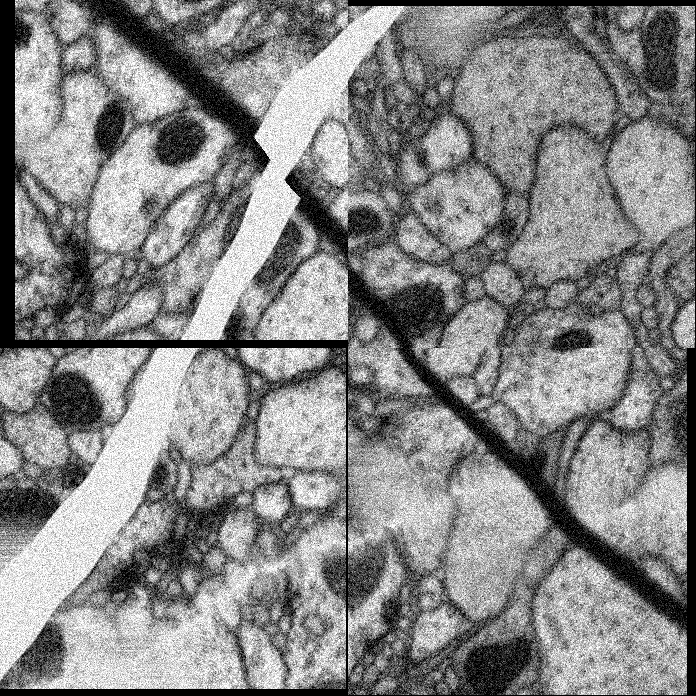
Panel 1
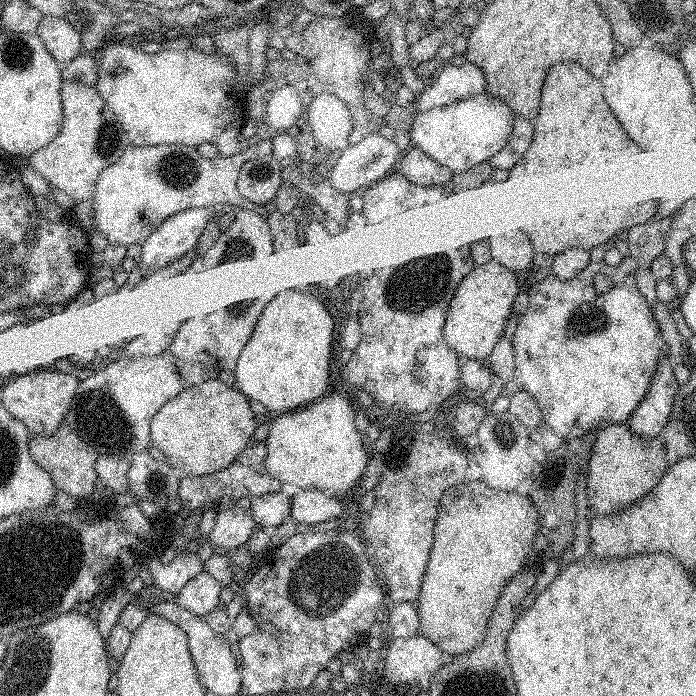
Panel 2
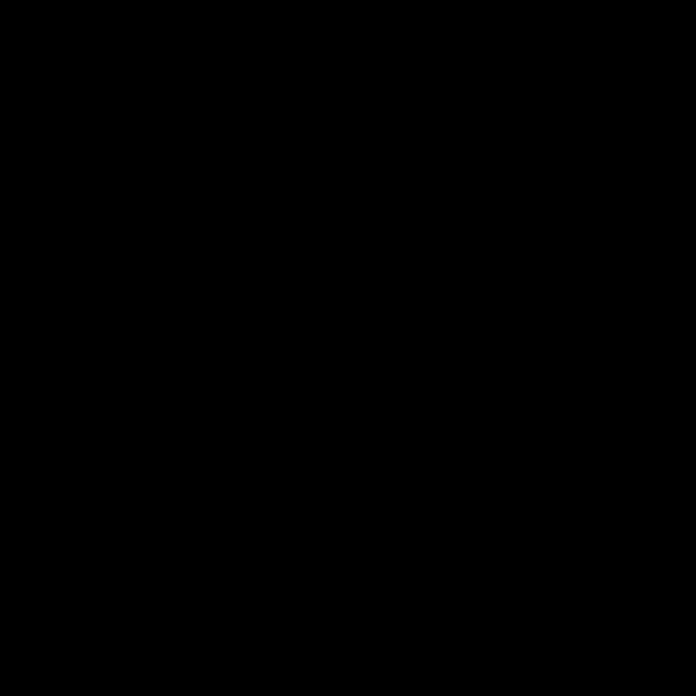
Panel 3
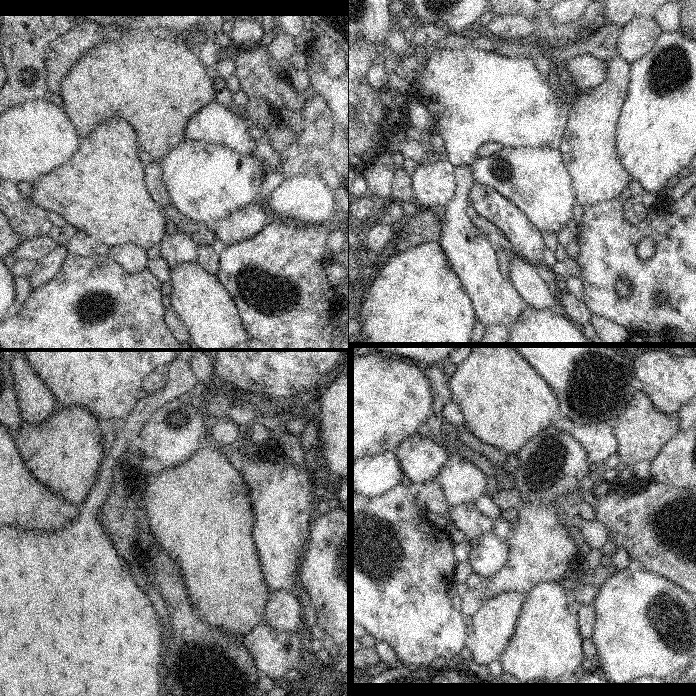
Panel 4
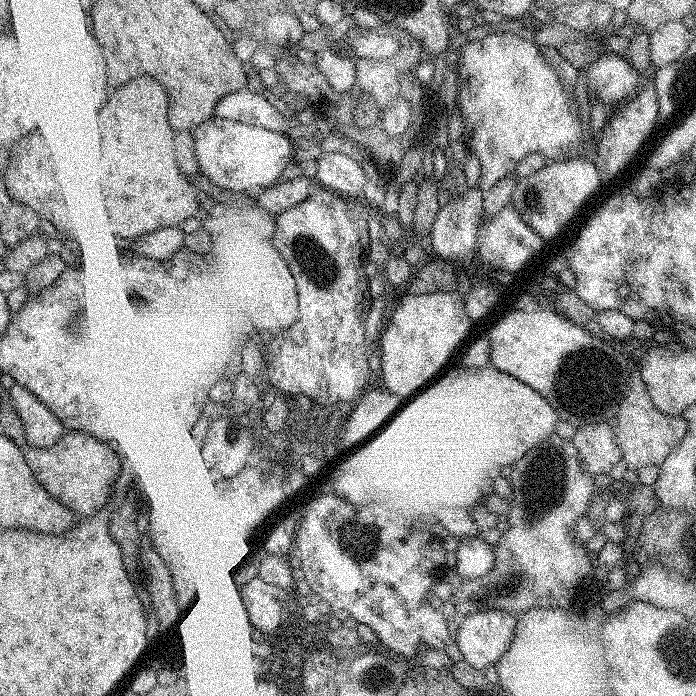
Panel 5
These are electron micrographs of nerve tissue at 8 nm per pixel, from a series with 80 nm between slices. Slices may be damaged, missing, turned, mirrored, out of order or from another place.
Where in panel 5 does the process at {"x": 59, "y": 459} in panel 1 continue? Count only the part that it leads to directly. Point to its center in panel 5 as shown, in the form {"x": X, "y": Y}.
{"x": 645, "y": 433}

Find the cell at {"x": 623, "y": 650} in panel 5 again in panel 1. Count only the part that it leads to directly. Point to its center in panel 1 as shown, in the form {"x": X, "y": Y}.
{"x": 73, "y": 661}

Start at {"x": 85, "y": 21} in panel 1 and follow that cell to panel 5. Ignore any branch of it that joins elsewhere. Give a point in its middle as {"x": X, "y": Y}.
{"x": 669, "y": 43}

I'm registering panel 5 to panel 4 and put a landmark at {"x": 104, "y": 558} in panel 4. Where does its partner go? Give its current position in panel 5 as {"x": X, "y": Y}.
{"x": 111, "y": 562}

